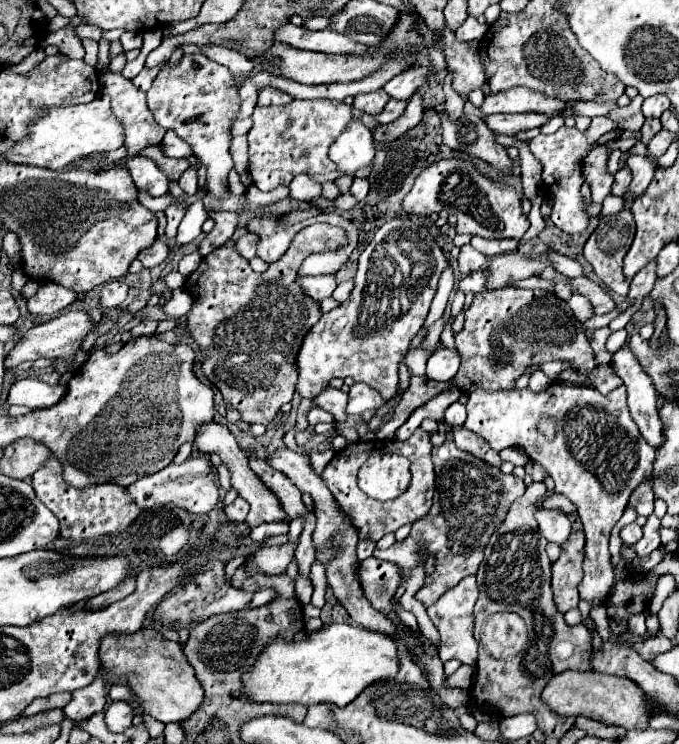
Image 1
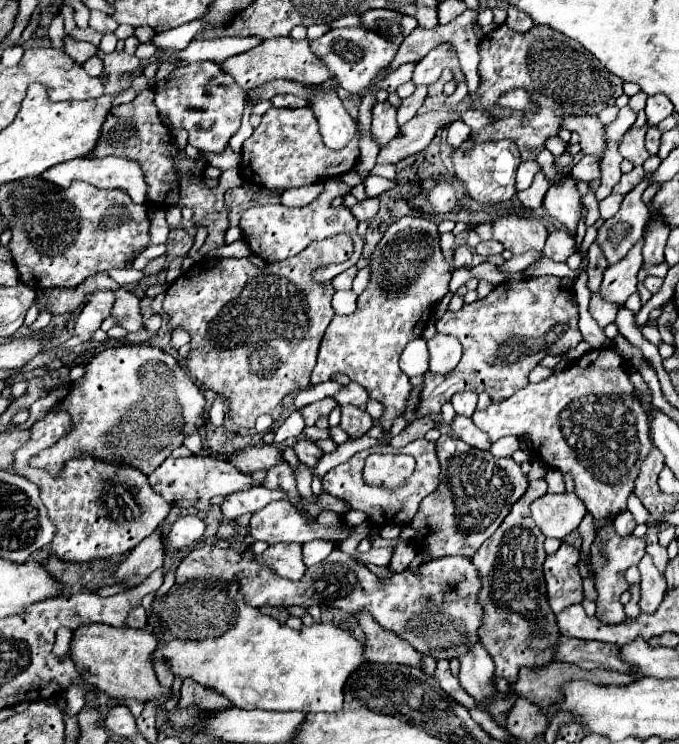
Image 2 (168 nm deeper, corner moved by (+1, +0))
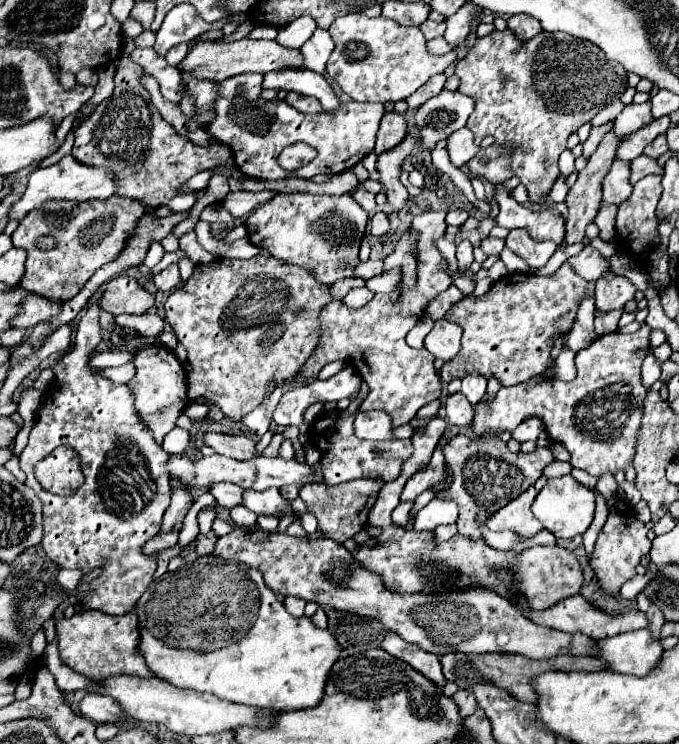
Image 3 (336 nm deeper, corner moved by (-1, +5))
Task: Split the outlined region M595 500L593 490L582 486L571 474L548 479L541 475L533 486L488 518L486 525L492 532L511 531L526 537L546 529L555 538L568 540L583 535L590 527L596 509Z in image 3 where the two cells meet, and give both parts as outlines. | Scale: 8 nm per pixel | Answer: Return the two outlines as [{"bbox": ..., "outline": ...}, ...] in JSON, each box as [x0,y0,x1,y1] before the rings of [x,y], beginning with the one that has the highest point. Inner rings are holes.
[{"bbox":[532,474,596,540],"outline":[[[571,474],[548,478],[545,486],[533,501],[532,511],[544,529],[549,530],[555,538],[568,540],[583,535],[591,523],[595,512],[596,498],[593,490],[582,486]]]},{"bbox":[486,475,546,537],"outline":[[[541,475],[533,486],[527,488],[523,494],[488,518],[486,525],[489,530],[492,532],[511,531],[526,537],[532,537],[544,530],[541,522],[533,514],[532,505],[546,482],[545,475]]]}]

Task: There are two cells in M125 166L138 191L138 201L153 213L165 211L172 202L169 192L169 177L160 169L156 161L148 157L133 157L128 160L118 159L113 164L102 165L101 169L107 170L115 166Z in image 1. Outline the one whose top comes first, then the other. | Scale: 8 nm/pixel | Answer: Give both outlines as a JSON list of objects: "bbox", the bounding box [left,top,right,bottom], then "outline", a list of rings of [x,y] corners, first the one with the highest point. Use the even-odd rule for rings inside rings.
[{"bbox":[101,157,169,197],"outline":[[[133,157],[128,160],[118,159],[113,164],[102,165],[101,169],[107,170],[115,166],[125,166],[134,180],[137,189],[145,189],[151,197],[162,197],[169,192],[169,177],[160,169],[156,161],[148,157]]]},{"bbox":[138,190,172,213],"outline":[[[139,190],[138,191],[138,201],[140,201],[140,204],[144,205],[147,209],[150,209],[153,213],[156,211],[165,211],[166,207],[170,205],[172,202],[172,196],[170,195],[170,192],[168,192],[166,195],[163,195],[162,197],[151,197],[149,193],[147,193],[147,190]]]}]

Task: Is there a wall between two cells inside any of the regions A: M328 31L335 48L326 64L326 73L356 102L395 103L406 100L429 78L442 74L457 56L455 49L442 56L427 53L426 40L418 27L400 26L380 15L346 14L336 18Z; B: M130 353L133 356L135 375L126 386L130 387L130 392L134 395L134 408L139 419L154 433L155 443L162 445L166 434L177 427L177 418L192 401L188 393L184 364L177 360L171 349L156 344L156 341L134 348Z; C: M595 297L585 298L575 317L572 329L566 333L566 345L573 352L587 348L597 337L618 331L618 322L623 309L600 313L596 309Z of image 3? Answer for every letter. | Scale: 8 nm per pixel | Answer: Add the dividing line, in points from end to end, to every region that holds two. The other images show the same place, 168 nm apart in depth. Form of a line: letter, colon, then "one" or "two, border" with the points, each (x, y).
A: one
B: one
C: two, border (596, 309), (593, 312), (593, 328), (598, 336)

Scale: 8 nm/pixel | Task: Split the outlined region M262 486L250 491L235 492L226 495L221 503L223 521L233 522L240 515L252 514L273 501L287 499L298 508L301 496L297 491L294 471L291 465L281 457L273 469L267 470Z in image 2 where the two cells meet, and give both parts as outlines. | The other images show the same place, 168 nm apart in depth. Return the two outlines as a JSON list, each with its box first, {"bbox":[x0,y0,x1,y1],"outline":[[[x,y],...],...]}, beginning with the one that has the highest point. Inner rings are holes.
[{"bbox":[262,457,301,508],"outline":[[[281,457],[280,462],[275,464],[273,469],[267,470],[267,477],[262,482],[262,486],[284,490],[287,494],[287,500],[298,508],[298,503],[301,496],[297,491],[297,484],[295,482],[294,471],[291,465]]]},{"bbox":[221,486,287,522],"outline":[[[265,486],[253,488],[250,491],[235,492],[226,495],[221,503],[221,512],[223,521],[233,522],[240,515],[245,513],[252,514],[273,501],[287,499],[284,490],[271,489]]]}]

